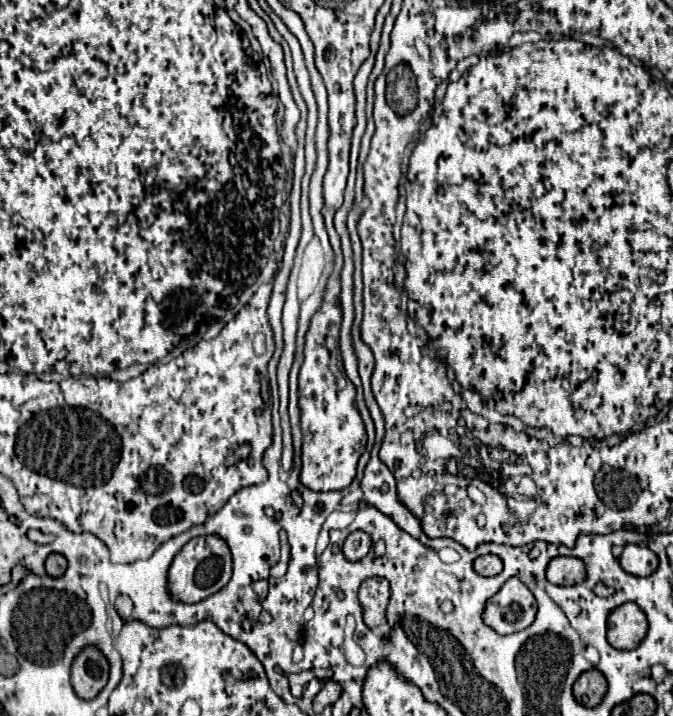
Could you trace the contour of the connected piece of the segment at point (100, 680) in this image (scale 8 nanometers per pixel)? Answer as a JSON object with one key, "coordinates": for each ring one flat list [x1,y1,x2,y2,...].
{"coordinates":[[86,647,72,663,72,687,80,699,94,699,108,681,108,661,96,647]]}

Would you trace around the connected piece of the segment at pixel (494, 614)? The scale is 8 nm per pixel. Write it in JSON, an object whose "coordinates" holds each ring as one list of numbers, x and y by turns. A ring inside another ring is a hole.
{"coordinates":[[512,577,492,599,488,599,484,623,500,635,516,633,532,625,536,609,532,591,518,577]]}

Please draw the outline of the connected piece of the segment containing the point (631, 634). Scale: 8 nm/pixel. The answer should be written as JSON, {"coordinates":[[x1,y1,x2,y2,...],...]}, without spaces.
{"coordinates":[[624,603,608,617,608,643,616,649,636,649,646,633,648,619,636,603]]}

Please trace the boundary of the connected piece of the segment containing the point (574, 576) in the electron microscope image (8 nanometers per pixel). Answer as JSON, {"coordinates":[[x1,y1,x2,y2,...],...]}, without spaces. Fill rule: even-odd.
{"coordinates":[[556,557,550,561,546,577,554,585,578,585,586,581,586,565,578,557]]}

